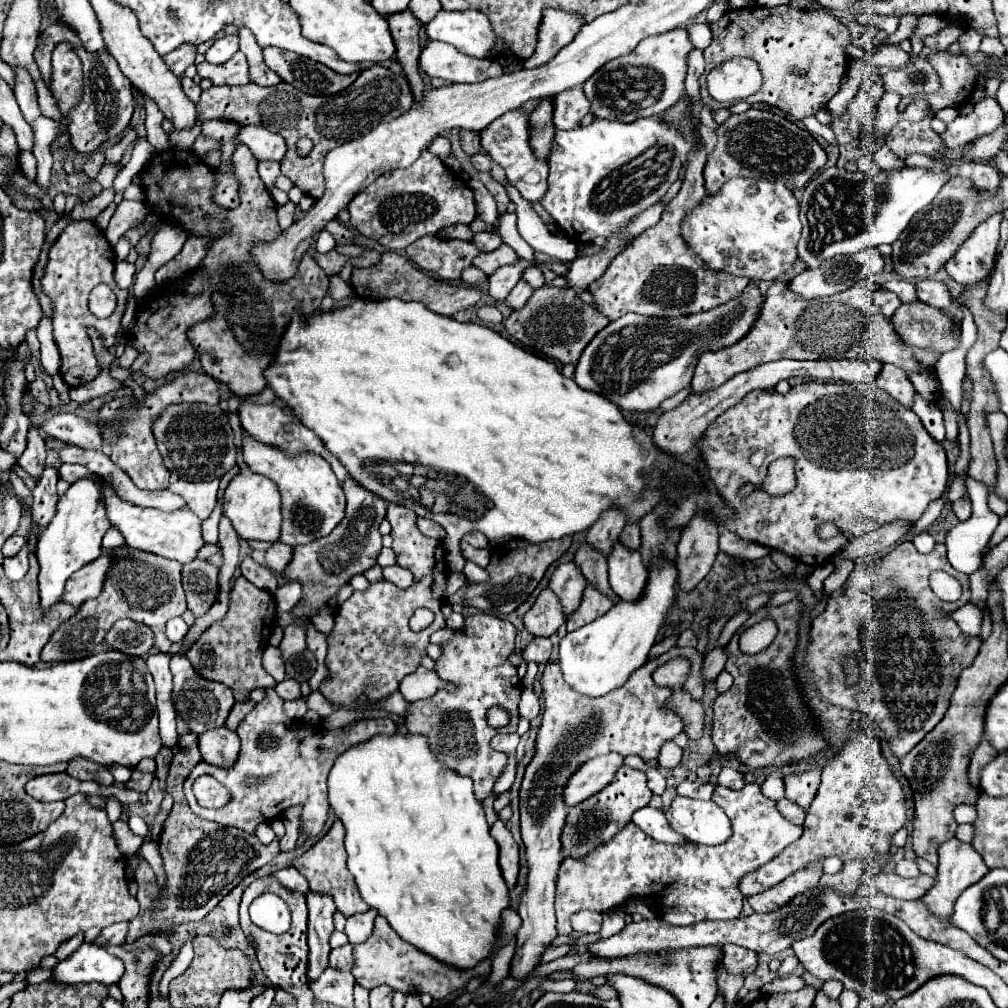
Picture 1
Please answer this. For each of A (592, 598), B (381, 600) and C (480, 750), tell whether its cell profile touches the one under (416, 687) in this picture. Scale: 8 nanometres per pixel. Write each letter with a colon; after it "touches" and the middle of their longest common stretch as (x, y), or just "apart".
A: apart
B: touches (406, 676)
C: touches (425, 698)

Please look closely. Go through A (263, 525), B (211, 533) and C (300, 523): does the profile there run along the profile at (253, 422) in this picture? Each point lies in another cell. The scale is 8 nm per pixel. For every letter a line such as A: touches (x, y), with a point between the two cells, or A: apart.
A: touches (240, 422)
B: apart
C: touches (283, 449)

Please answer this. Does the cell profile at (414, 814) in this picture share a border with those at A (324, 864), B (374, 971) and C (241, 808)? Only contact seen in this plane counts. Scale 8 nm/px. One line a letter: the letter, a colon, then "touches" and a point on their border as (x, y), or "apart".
A: touches (348, 868)
B: touches (434, 956)
C: touches (342, 752)

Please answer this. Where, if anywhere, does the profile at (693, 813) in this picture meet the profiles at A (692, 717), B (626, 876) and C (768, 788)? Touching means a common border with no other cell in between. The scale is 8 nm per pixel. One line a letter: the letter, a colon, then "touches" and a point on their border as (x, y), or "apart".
A: apart
B: touches (730, 827)
C: apart

